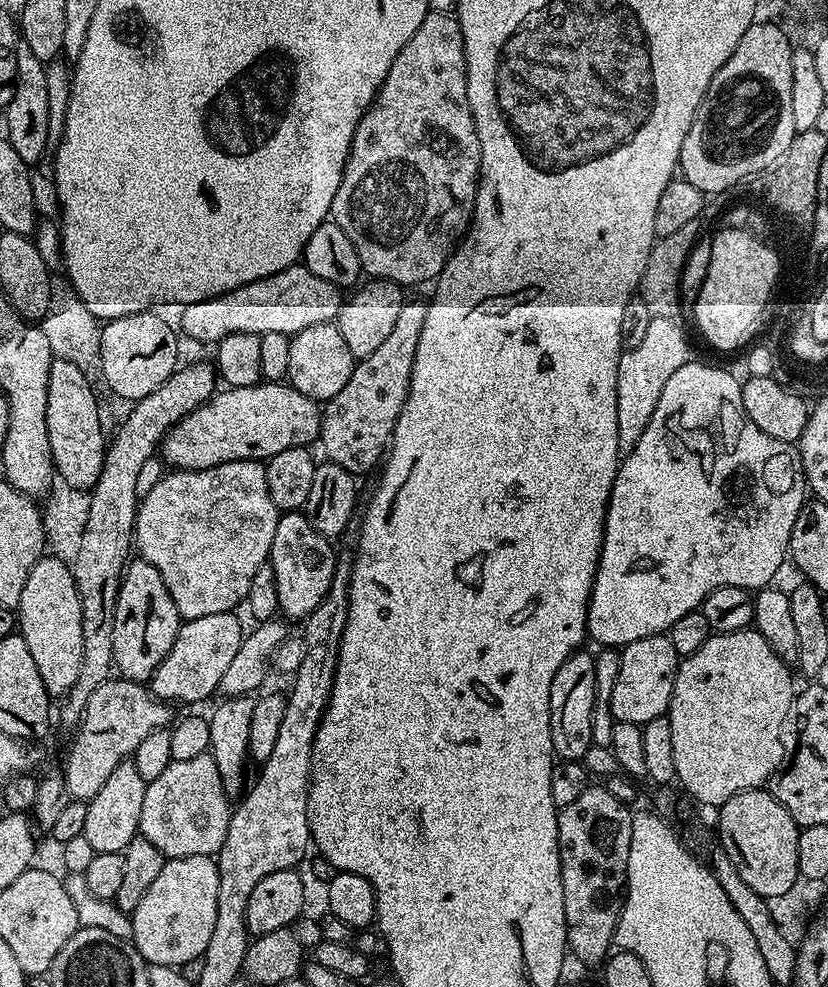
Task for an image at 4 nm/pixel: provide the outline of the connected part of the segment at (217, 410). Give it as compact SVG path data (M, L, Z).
M261 382L241 388L225 387L172 427L172 431L162 441L162 460L165 465L172 464L168 466L173 469L186 472L206 470L235 460L266 462L274 454L282 454L282 450L308 448L311 440L313 443L320 435L321 415L322 408L317 401L306 398L306 394L298 394L298 390L294 390L287 382Z

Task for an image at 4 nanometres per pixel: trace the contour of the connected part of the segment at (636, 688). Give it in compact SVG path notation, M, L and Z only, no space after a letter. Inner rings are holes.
M666 634L638 638L638 642L623 645L618 678L614 681L614 691L610 693L613 720L643 726L646 722L665 715L668 703L672 701L676 671L680 669L680 662L681 657L676 655L674 646Z

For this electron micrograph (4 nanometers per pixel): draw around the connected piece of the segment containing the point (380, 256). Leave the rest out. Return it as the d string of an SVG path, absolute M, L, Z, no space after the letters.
M429 10L426 18L422 18L422 26L418 26L418 30L414 30L414 38L410 38L410 42L406 42L406 46L402 46L398 58L394 58L380 91L372 101L372 107L358 122L356 133L352 139L352 150L348 153L348 160L344 164L342 182L338 186L338 194L334 194L330 216L335 224L344 231L346 238L350 238L350 242L354 242L354 250L358 250L360 267L369 277L377 280L389 280L401 286L424 284L427 280L428 283L435 281L472 223L472 211L476 201L476 184L480 181L480 143L478 142L478 130L474 126L474 114L470 110L466 98L467 65L462 30L455 15Z

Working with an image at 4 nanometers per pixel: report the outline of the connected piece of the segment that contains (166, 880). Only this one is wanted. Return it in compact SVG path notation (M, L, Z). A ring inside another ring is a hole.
M187 856L186 858L165 859L158 878L154 878L150 890L142 894L142 902L130 917L133 924L131 943L136 945L140 956L149 965L161 964L167 968L182 966L191 960L203 957L206 942L210 942L210 934L214 931L214 914L218 914L218 874L216 860L210 856Z

